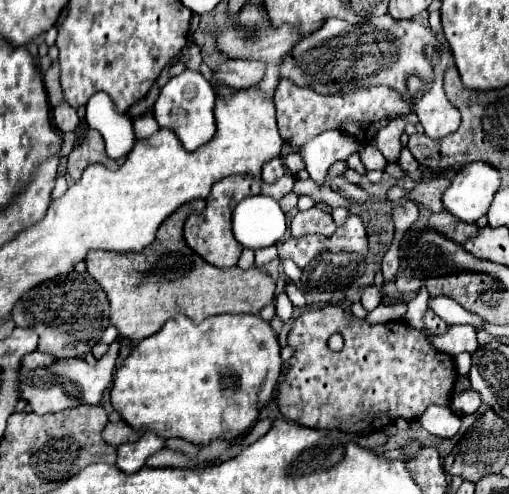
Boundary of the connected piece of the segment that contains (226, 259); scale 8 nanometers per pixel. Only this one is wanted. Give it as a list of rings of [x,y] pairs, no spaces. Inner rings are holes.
[[[228,177],[224,181],[218,181],[212,187],[212,193],[206,197],[206,209],[202,213],[192,213],[186,219],[184,241],[188,243],[188,247],[214,267],[222,267],[222,269],[234,267],[244,247],[238,245],[238,241],[234,239],[234,233],[232,233],[232,209],[244,197],[250,197],[252,193],[262,193],[260,185],[262,185],[262,179],[252,181],[252,177]]]

